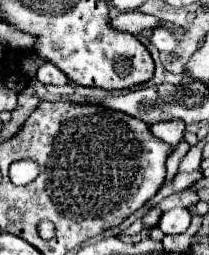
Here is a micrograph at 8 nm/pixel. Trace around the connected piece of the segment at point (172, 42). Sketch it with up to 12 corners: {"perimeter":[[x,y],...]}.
{"perimeter":[[155,28],[149,40],[159,52],[173,52],[177,38],[167,28]]}

